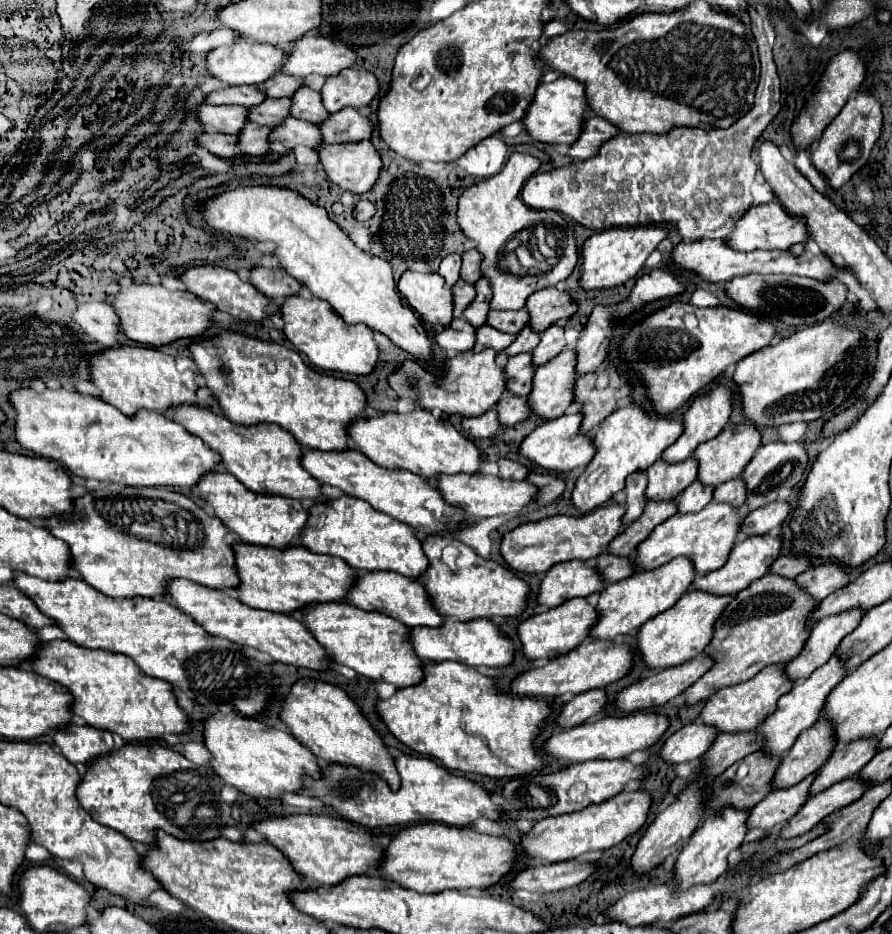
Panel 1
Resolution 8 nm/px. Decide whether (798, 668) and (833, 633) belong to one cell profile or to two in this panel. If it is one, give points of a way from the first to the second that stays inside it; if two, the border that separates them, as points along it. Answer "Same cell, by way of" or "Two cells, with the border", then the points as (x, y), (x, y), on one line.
Same cell, by way of (816, 652)

